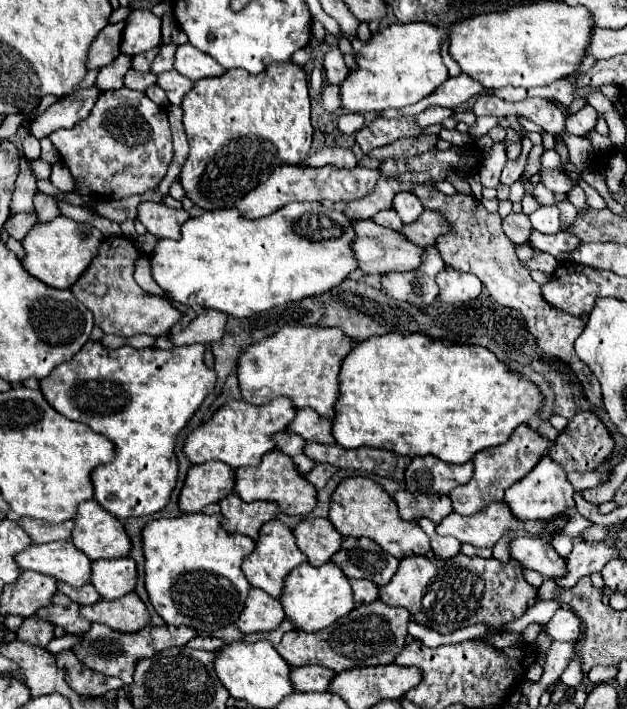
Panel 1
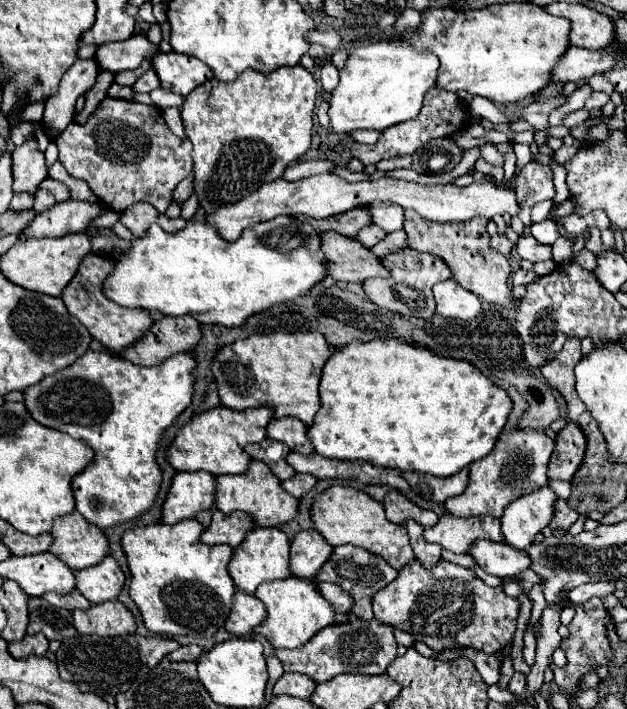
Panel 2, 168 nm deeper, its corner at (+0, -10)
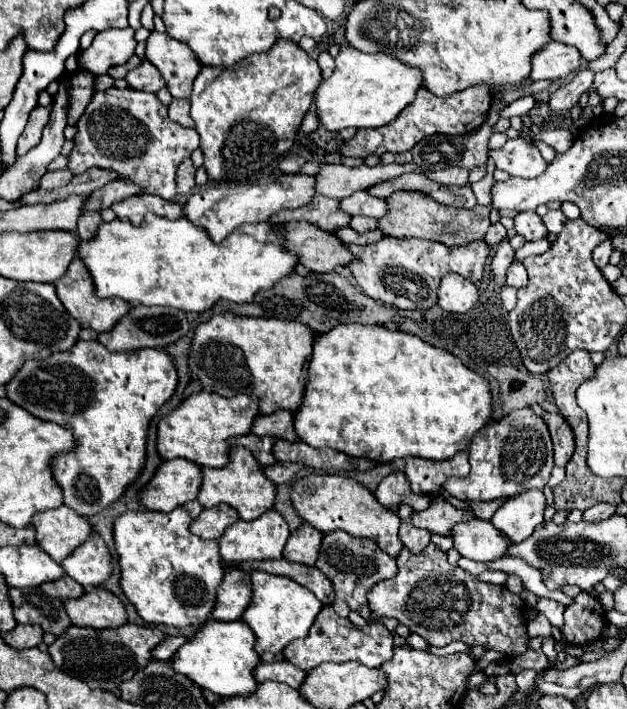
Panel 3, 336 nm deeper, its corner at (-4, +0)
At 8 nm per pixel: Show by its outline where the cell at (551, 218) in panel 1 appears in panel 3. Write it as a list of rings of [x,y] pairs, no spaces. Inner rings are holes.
[[[549,210],[545,216],[543,216],[543,224],[545,224],[545,228],[549,230],[549,232],[553,232],[553,234],[557,234],[559,230],[563,230],[563,224],[567,222],[567,218],[565,218],[565,214],[561,212],[561,210]]]

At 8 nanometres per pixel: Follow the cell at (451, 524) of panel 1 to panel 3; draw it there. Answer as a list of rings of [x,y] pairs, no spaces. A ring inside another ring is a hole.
[[[441,494],[433,496],[431,506],[423,512],[413,512],[411,514],[411,524],[417,528],[425,528],[429,532],[449,536],[451,526],[459,522],[467,522],[473,518],[471,510],[457,510],[453,504],[449,504]]]

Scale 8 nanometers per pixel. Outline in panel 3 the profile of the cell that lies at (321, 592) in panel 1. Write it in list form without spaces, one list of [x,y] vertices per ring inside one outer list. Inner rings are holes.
[[[251,572],[251,586],[253,586],[253,598],[247,610],[243,612],[243,622],[257,636],[255,650],[259,650],[259,654],[263,652],[279,654],[291,640],[303,638],[307,630],[311,628],[311,624],[315,622],[319,610],[323,608],[323,604],[317,600],[317,596],[309,588],[285,576],[275,576],[267,572]]]

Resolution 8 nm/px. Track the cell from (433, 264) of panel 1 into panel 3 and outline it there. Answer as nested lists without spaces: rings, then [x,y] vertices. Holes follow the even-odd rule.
[[[385,236],[377,240],[375,244],[367,246],[347,246],[355,260],[347,264],[351,274],[355,276],[361,290],[383,302],[391,308],[415,308],[415,310],[427,310],[433,304],[437,304],[437,288],[445,274],[457,272],[463,274],[463,278],[471,282],[479,282],[485,272],[485,262],[489,256],[489,244],[479,240],[471,242],[467,246],[455,246],[447,248],[441,242],[431,240],[417,240],[417,238],[391,238]]]

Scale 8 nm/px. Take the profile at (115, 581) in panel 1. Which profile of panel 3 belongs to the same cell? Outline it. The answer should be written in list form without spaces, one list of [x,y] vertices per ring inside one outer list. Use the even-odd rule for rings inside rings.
[[[93,532],[87,538],[87,542],[83,542],[79,550],[73,550],[73,552],[75,554],[69,554],[61,562],[61,568],[65,570],[67,576],[71,576],[83,588],[99,586],[111,576],[113,572],[111,554],[97,532]]]

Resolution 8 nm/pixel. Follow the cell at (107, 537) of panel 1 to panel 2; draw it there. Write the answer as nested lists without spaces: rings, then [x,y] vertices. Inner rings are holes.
[[[77,510],[55,518],[51,534],[55,536],[51,552],[73,570],[97,566],[103,556],[109,556],[109,540],[105,532],[87,522]]]

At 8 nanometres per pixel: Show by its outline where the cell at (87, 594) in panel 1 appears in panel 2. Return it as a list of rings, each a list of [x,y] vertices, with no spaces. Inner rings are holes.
[[[77,590],[77,592],[71,592],[71,594],[65,594],[65,596],[61,596],[61,594],[45,594],[43,598],[47,598],[53,606],[57,606],[57,608],[65,608],[65,610],[87,610],[87,608],[91,608],[91,602]]]

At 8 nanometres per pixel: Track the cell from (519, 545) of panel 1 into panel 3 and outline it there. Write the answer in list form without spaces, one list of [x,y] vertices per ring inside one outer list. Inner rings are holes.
[[[477,518],[457,524],[451,530],[451,538],[453,538],[453,548],[461,556],[477,562],[497,560],[509,548],[507,538],[503,538],[503,534],[499,534],[499,530],[491,522]]]

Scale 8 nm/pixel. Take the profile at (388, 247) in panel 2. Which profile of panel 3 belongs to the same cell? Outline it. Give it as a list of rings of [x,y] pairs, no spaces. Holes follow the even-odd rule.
[[[349,226],[337,228],[337,230],[333,230],[333,234],[345,244],[371,244],[371,242],[377,242],[379,238],[383,238],[383,232],[379,232],[379,230],[373,230],[373,232],[367,232],[367,234],[359,234],[359,232],[351,230]]]

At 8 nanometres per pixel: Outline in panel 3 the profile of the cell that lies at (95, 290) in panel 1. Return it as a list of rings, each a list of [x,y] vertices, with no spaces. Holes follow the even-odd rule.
[[[73,258],[73,262],[69,264],[67,272],[63,274],[63,278],[53,282],[57,296],[61,300],[61,304],[65,306],[65,310],[79,322],[79,326],[83,328],[93,328],[95,332],[105,332],[107,328],[115,326],[115,322],[131,308],[127,306],[127,302],[119,302],[119,298],[95,298],[95,286],[91,282],[91,276],[87,274],[85,266]]]

